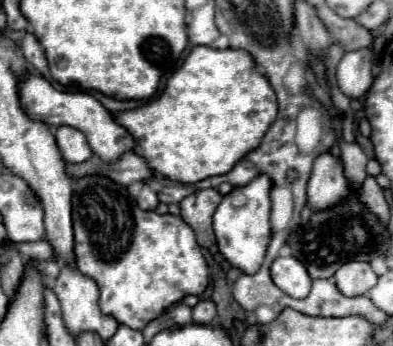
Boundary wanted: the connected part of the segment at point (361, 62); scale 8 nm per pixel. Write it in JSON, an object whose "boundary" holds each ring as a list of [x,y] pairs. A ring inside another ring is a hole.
{"boundary":[[[357,49],[347,51],[343,59],[337,65],[337,83],[339,89],[347,97],[361,97],[369,91],[373,83],[371,75],[371,63],[373,63],[373,51],[371,49]]]}

